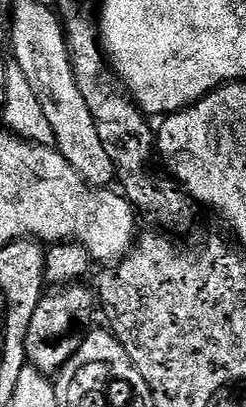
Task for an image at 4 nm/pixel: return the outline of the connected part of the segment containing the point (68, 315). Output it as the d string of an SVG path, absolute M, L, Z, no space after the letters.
M82 282L48 290L33 309L33 321L29 321L29 333L25 337L27 363L44 375L51 377L62 370L73 353L83 344L91 323L91 306L96 306L97 295Z

